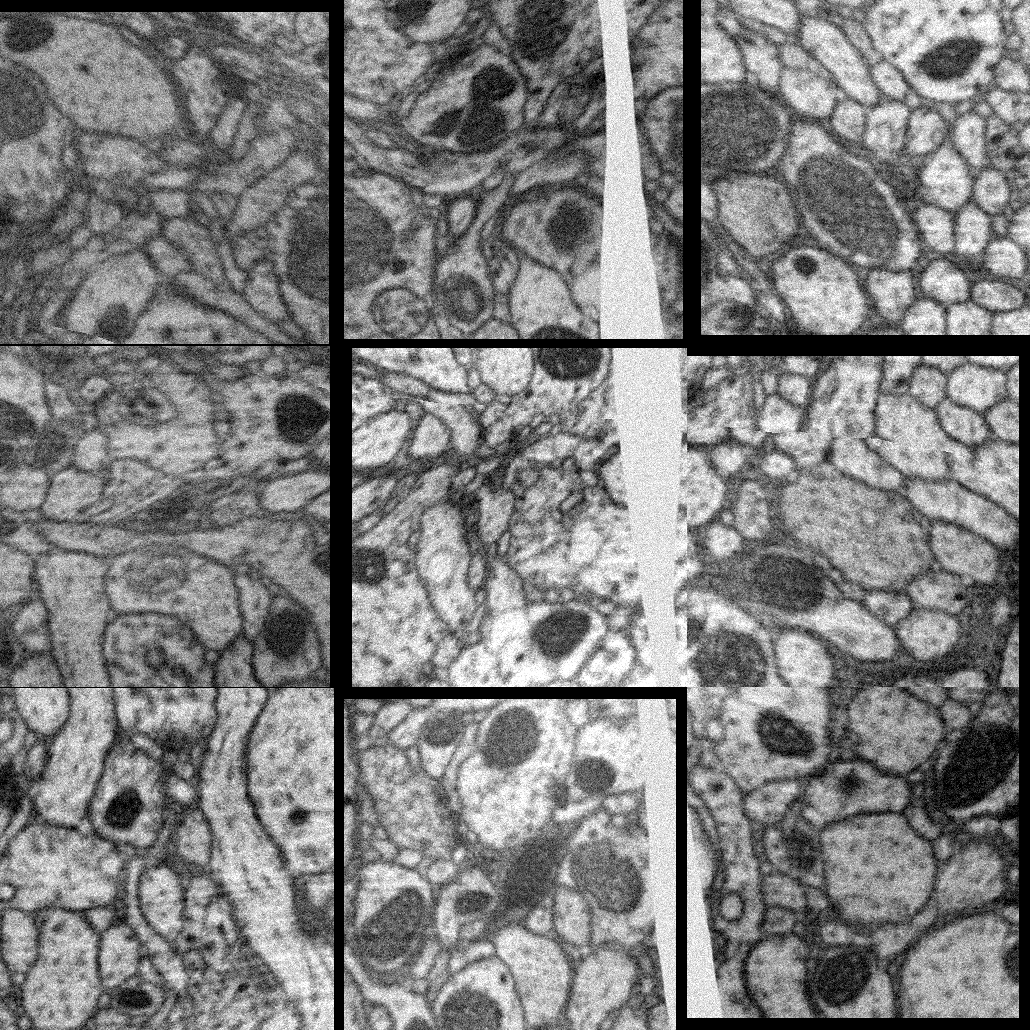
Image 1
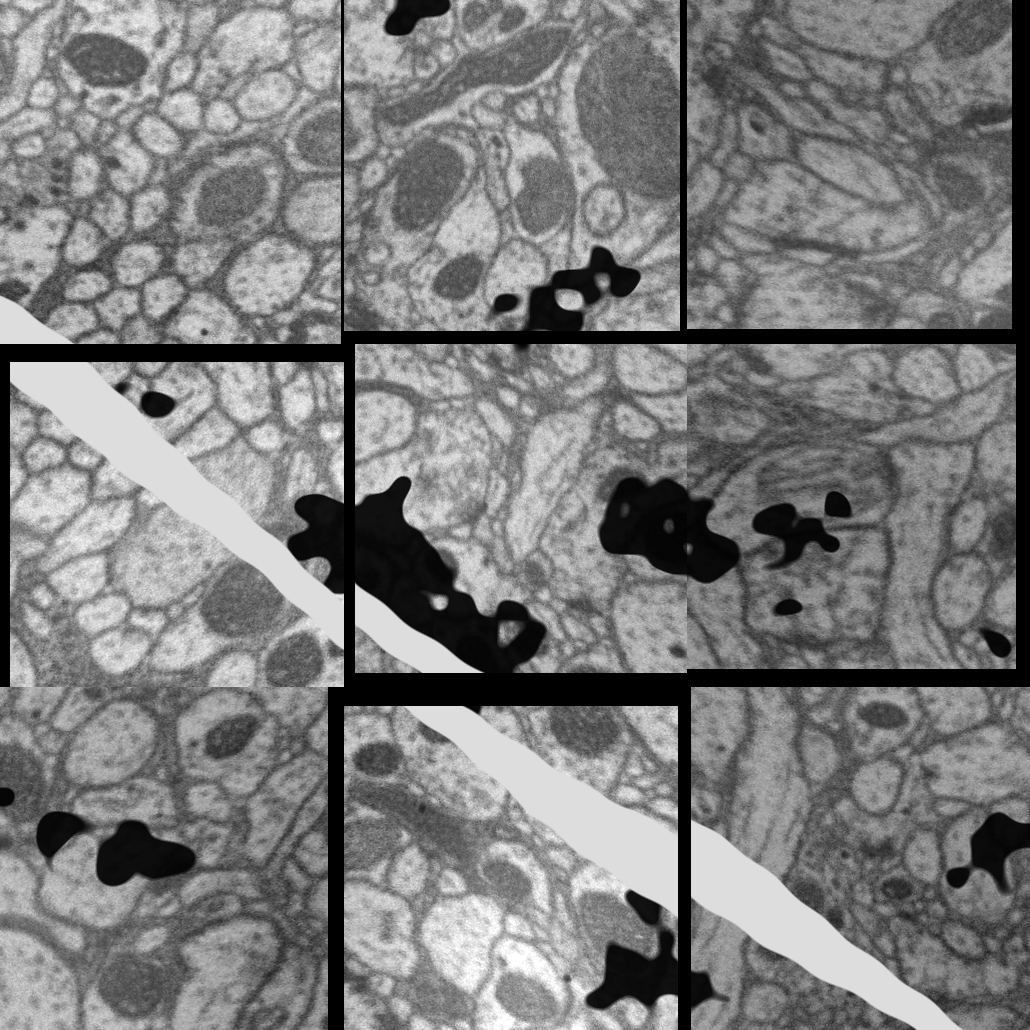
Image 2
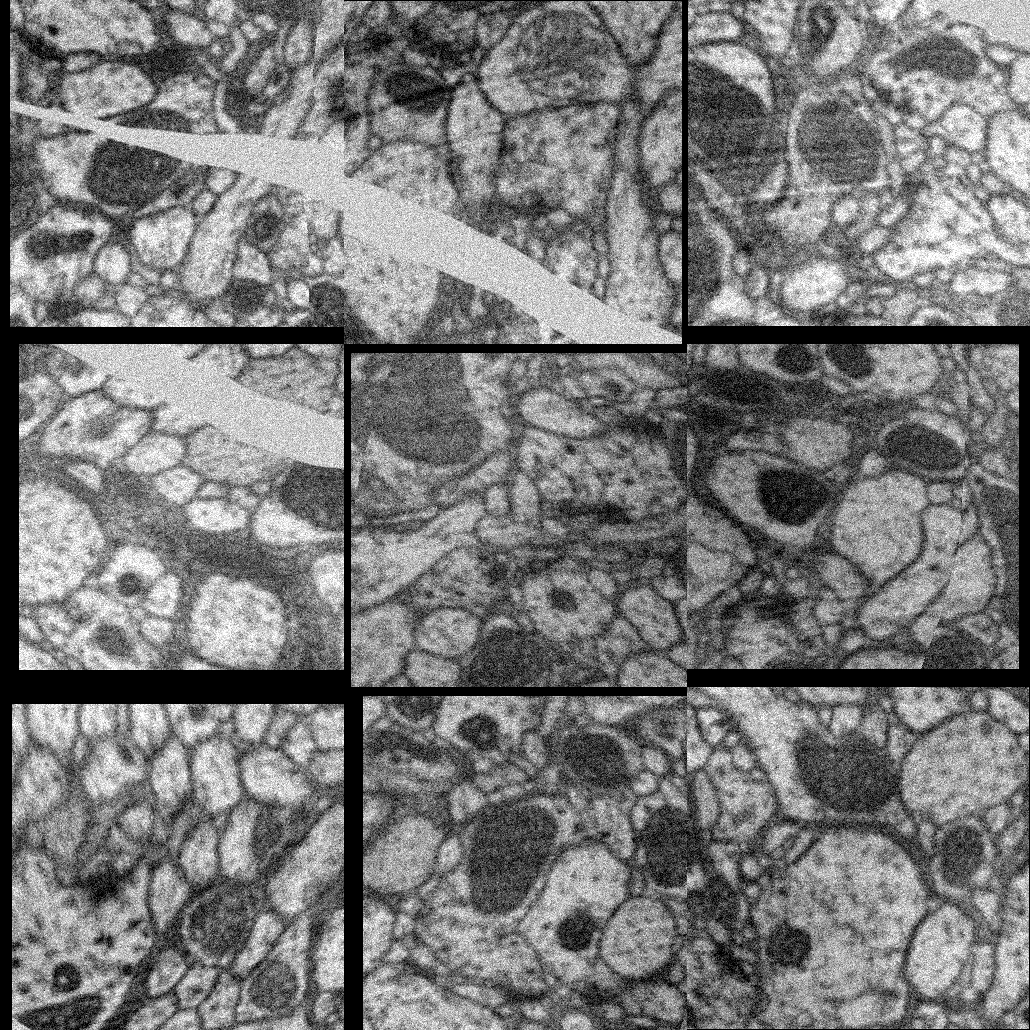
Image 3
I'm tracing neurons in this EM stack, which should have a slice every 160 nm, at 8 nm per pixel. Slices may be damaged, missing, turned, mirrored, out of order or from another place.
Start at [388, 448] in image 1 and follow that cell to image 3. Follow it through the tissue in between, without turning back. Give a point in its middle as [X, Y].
[451, 632]

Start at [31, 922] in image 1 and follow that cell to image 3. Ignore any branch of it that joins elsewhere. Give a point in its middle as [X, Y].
[1029, 78]

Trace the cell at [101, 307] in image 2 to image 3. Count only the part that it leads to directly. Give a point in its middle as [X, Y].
[197, 985]

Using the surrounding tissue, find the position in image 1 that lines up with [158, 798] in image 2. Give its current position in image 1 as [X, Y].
[833, 784]

